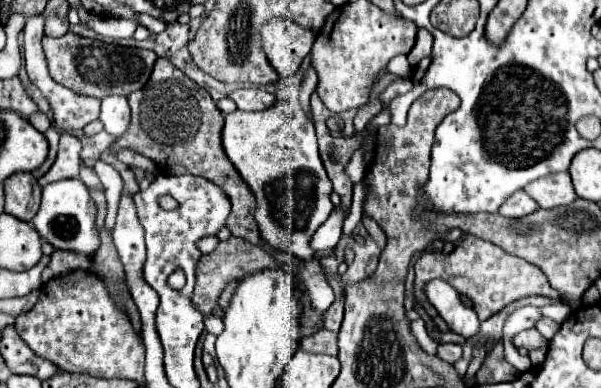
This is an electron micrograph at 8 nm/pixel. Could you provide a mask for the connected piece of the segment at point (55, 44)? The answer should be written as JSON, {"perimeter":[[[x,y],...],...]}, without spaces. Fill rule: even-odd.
{"perimeter":[[[66,32],[60,38],[44,36],[42,44],[44,44],[44,54],[48,60],[50,76],[58,84],[62,84],[78,94],[84,94],[84,96],[96,96],[100,100],[106,96],[112,96],[112,94],[128,96],[130,92],[140,90],[148,82],[154,62],[158,58],[150,50],[126,48],[126,46],[108,44],[102,40],[82,38],[74,32]]]}

